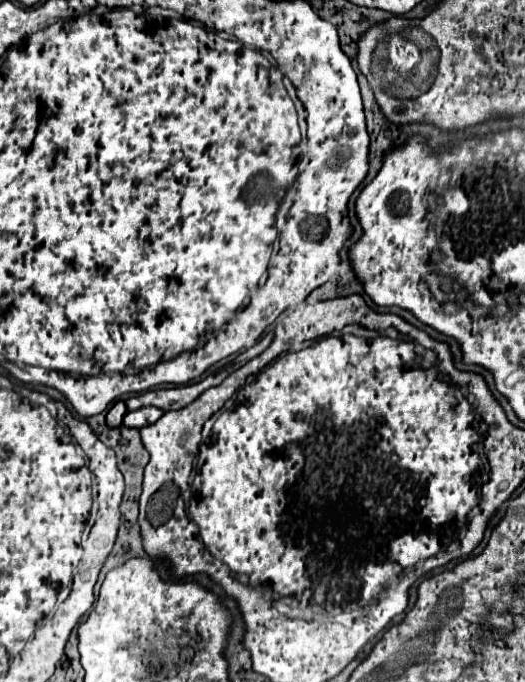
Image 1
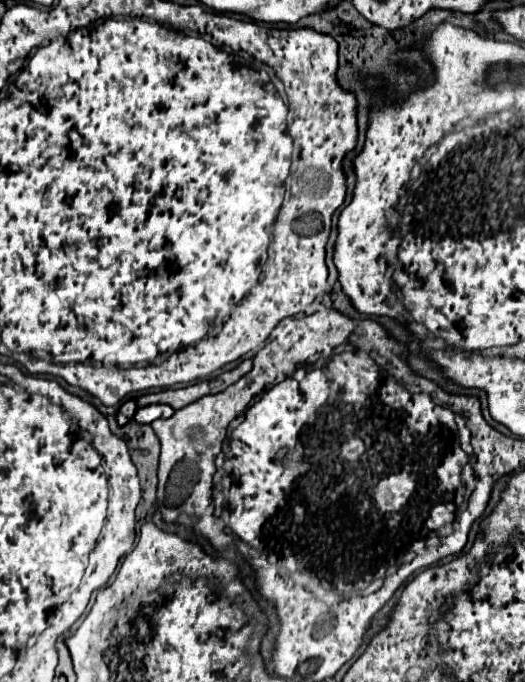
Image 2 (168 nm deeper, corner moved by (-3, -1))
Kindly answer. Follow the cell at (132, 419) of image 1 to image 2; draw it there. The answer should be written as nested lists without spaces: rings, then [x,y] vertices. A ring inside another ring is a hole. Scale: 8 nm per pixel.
[[[150,404],[144,408],[138,408],[134,420],[138,424],[152,424],[158,418],[170,418],[174,414],[174,410],[170,406],[162,406],[162,404]]]

